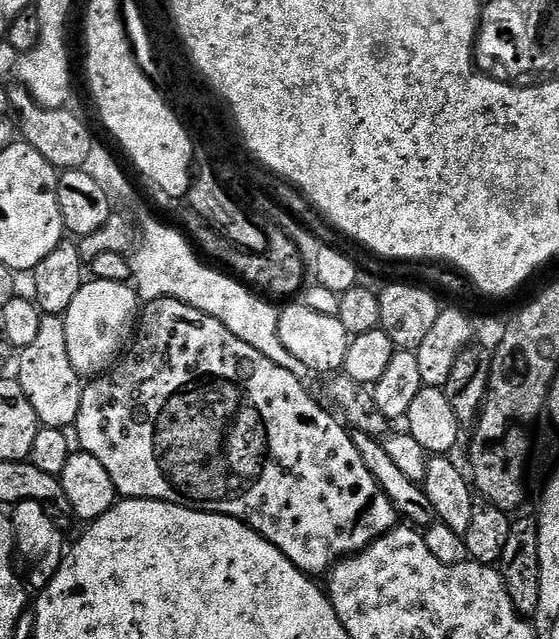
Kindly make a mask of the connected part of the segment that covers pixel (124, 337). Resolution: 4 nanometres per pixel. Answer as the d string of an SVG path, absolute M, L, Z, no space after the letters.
M89 279L63 317L70 362L86 378L103 376L121 359L138 327L142 301L131 283Z

